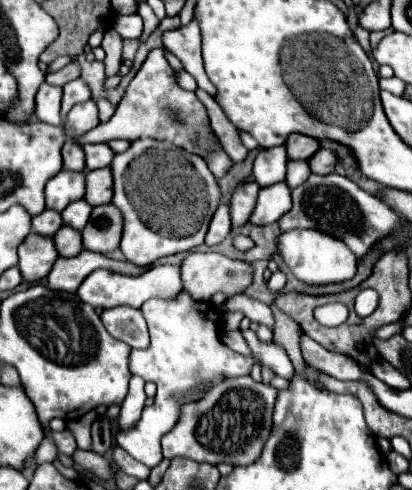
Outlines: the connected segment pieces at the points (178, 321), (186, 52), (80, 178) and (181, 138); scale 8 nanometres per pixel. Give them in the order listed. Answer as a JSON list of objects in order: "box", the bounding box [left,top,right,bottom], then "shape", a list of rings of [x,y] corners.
[{"box":[116,290,254,468],"shape":[[[184,290],[174,298],[152,298],[142,304],[142,314],[148,322],[150,330],[150,346],[146,350],[132,350],[130,370],[132,374],[140,374],[144,380],[152,380],[158,386],[154,404],[142,410],[138,424],[128,430],[116,432],[116,442],[122,446],[132,458],[154,468],[162,462],[160,438],[170,432],[178,418],[182,402],[176,394],[188,394],[190,390],[204,384],[204,390],[216,386],[222,378],[248,376],[254,358],[242,356],[230,350],[220,338],[220,313],[211,302],[198,302]]]},{"box":[162,20,216,96],"shape":[[[192,20],[188,26],[166,30],[162,34],[162,42],[166,50],[170,50],[174,56],[178,56],[186,64],[186,72],[190,72],[196,78],[198,86],[206,90],[210,96],[216,96],[214,84],[208,80],[202,66],[202,52],[200,52],[202,36],[198,28],[198,20]]]},{"box":[46,170,86,212],"shape":[[[60,170],[48,184],[46,184],[46,208],[54,208],[62,212],[70,202],[82,200],[86,194],[86,170],[70,172]]]},{"box":[76,48,234,180],"shape":[[[156,48],[148,54],[146,62],[128,84],[126,94],[116,108],[116,114],[108,122],[98,124],[96,128],[92,128],[90,132],[84,132],[76,140],[78,144],[98,144],[98,142],[110,142],[116,138],[132,142],[144,136],[154,140],[166,140],[176,148],[198,154],[200,158],[208,162],[210,172],[216,176],[216,180],[220,180],[234,164],[224,152],[224,148],[220,146],[214,130],[210,128],[210,118],[202,102],[196,98],[194,92],[186,92],[178,86],[176,72],[168,64],[164,56],[164,48]]]}]

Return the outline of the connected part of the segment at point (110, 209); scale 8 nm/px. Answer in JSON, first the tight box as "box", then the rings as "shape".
{"box":[82,204,122,252],"shape":[[[102,204],[92,210],[92,216],[82,230],[84,248],[92,252],[112,252],[118,248],[122,238],[122,212],[114,204]]]}

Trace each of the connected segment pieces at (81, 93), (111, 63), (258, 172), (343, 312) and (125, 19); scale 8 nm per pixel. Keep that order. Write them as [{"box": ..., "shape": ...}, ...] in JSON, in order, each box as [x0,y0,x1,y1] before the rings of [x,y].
[{"box":[62,78,90,120],"shape":[[[76,78],[72,82],[68,82],[64,86],[64,96],[62,96],[62,120],[66,118],[66,114],[70,112],[70,108],[74,104],[80,104],[80,102],[86,102],[90,100],[90,88],[88,84],[82,80],[82,78]]]},{"box":[102,28,122,76],"shape":[[[110,28],[104,32],[104,40],[102,40],[102,48],[106,50],[106,76],[116,76],[120,72],[120,64],[122,64],[122,38]]]},{"box":[252,144,288,188],"shape":[[[284,144],[266,148],[266,150],[260,150],[260,154],[256,156],[252,174],[256,182],[264,188],[264,186],[282,182],[286,178],[286,164],[288,164],[288,156],[286,156]]]},{"box":[314,303,348,327],"shape":[[[329,303],[314,310],[316,320],[327,327],[336,327],[348,318],[348,308],[340,303]]]},{"box":[112,14,144,38],"shape":[[[130,14],[130,16],[116,16],[116,20],[112,22],[112,28],[122,36],[122,38],[140,38],[142,30],[144,30],[144,22],[138,14]]]}]

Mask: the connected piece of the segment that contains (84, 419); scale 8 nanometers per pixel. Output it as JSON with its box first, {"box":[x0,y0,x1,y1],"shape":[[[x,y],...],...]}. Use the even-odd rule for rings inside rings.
{"box":[66,410,98,450],"shape":[[[92,410],[84,416],[80,416],[78,420],[70,420],[66,424],[66,428],[72,432],[72,436],[76,438],[76,444],[80,450],[88,450],[90,448],[90,426],[92,422],[98,418],[98,414]]]}

